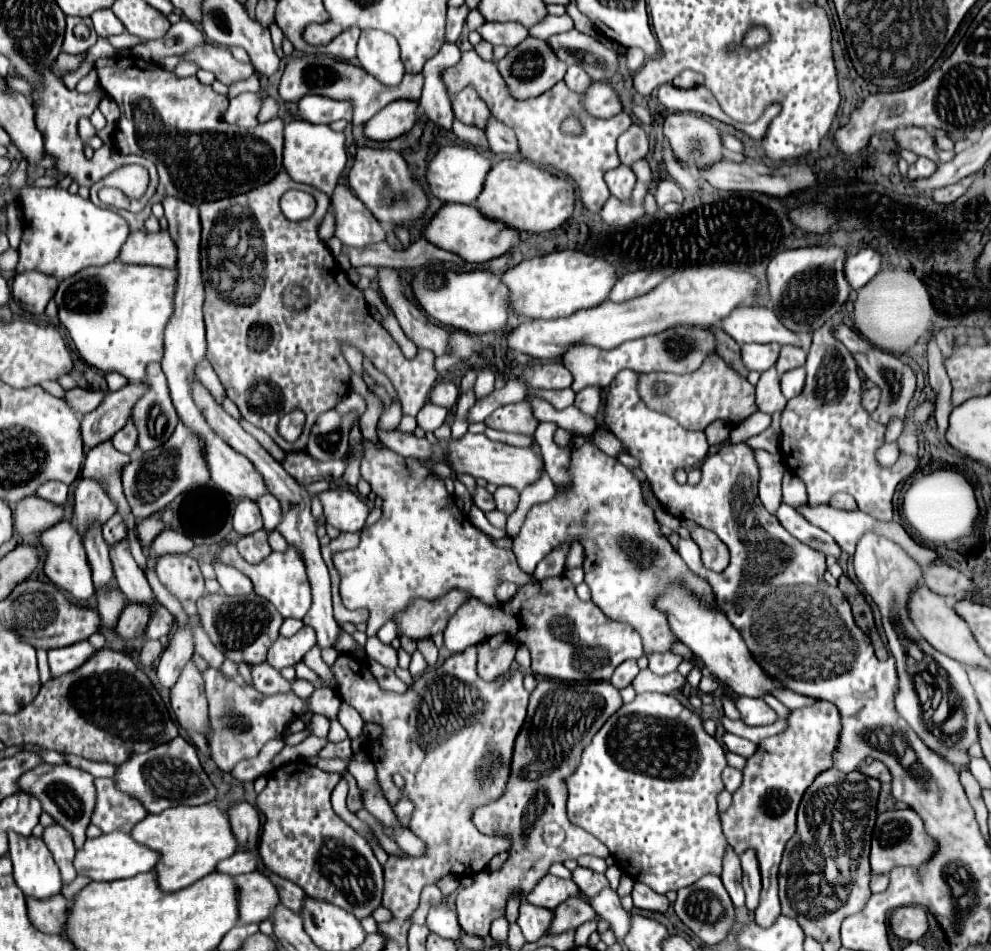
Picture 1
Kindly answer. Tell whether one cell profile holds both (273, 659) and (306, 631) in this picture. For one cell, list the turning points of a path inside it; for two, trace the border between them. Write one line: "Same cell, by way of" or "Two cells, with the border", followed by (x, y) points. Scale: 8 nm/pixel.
Same cell, by way of (293, 648)

